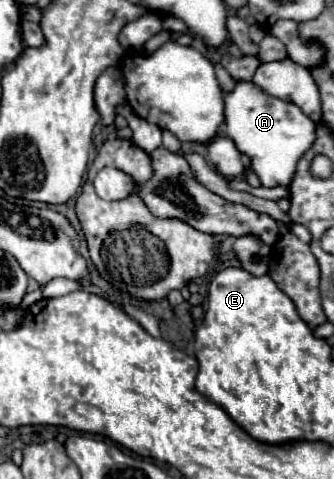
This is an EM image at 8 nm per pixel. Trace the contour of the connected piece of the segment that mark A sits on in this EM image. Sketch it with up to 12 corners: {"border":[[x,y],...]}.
{"border":[[252,81],[224,95],[226,135],[264,187],[288,187],[316,123]]}

